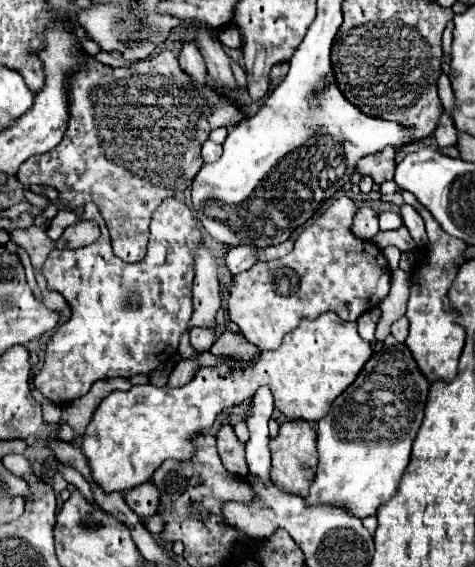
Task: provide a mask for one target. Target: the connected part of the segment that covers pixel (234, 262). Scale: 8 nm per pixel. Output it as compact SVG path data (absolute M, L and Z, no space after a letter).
M234 246L226 256L226 266L230 268L232 274L240 274L252 268L256 262L258 262L258 252L256 248L250 246Z

